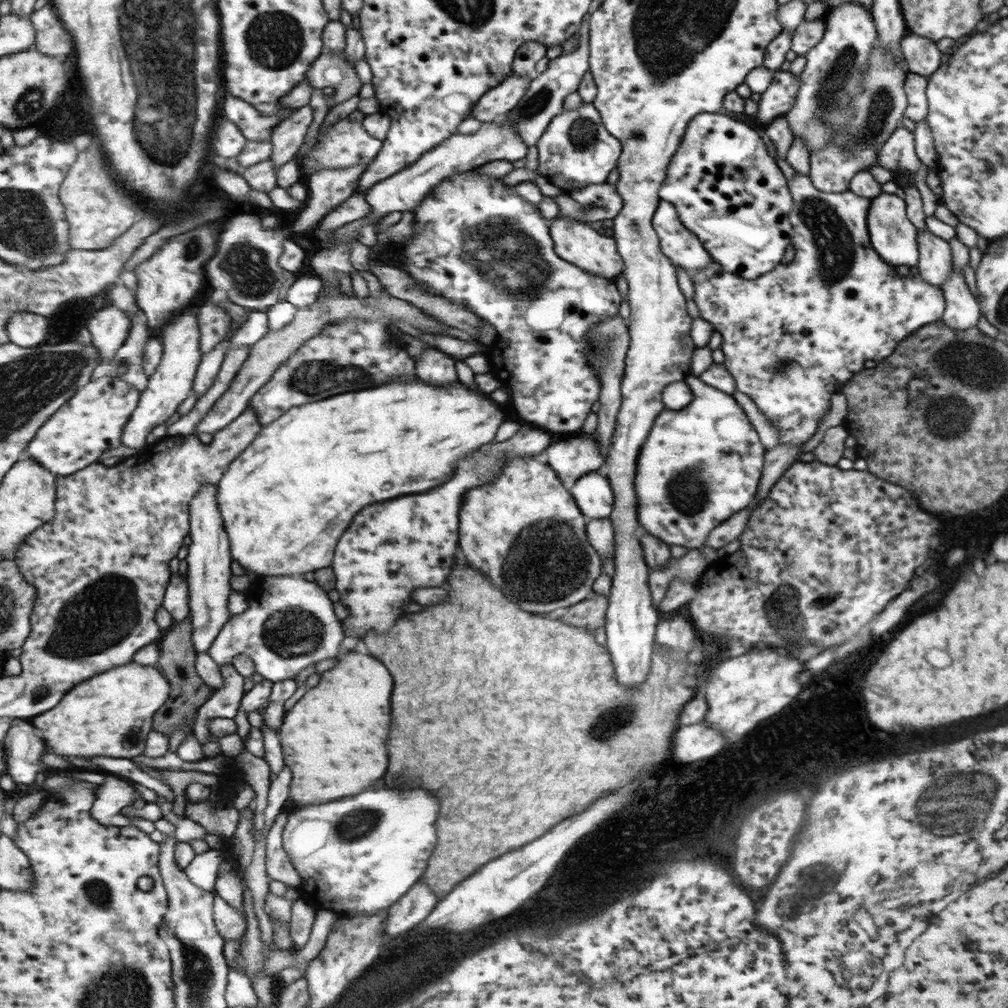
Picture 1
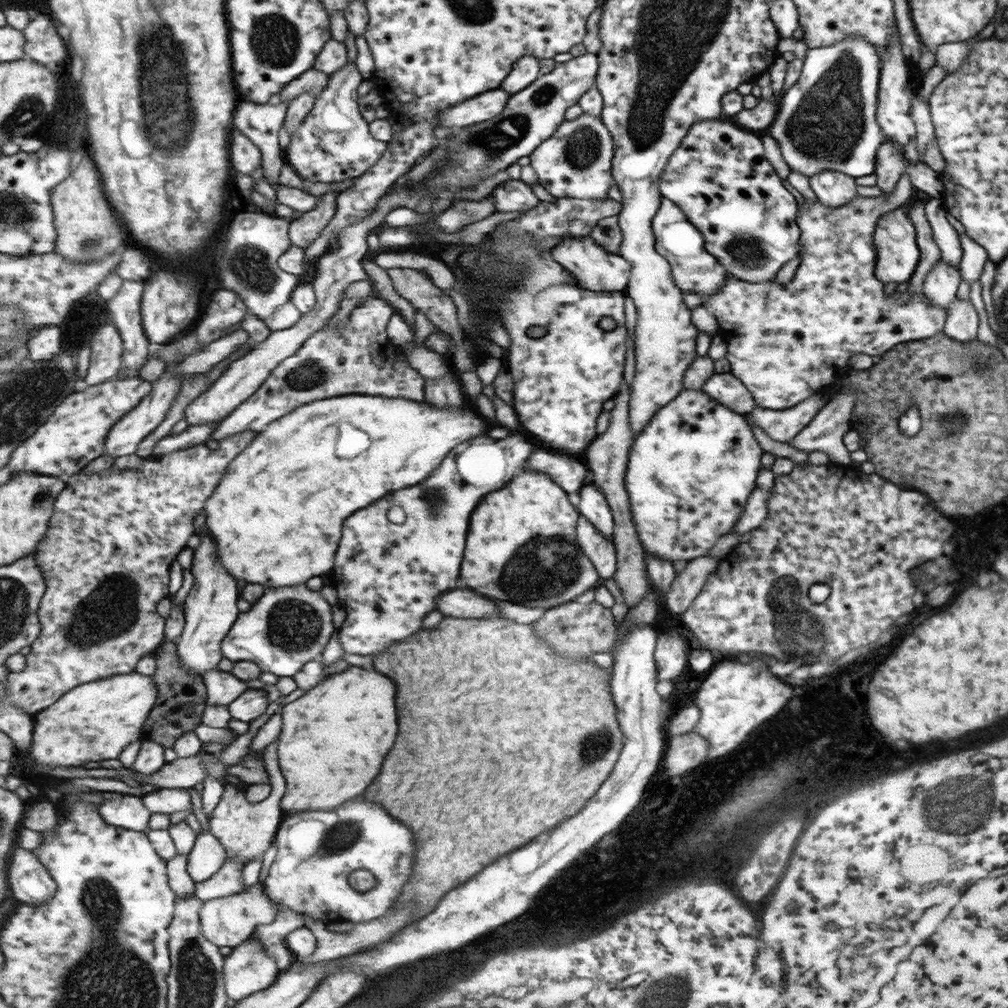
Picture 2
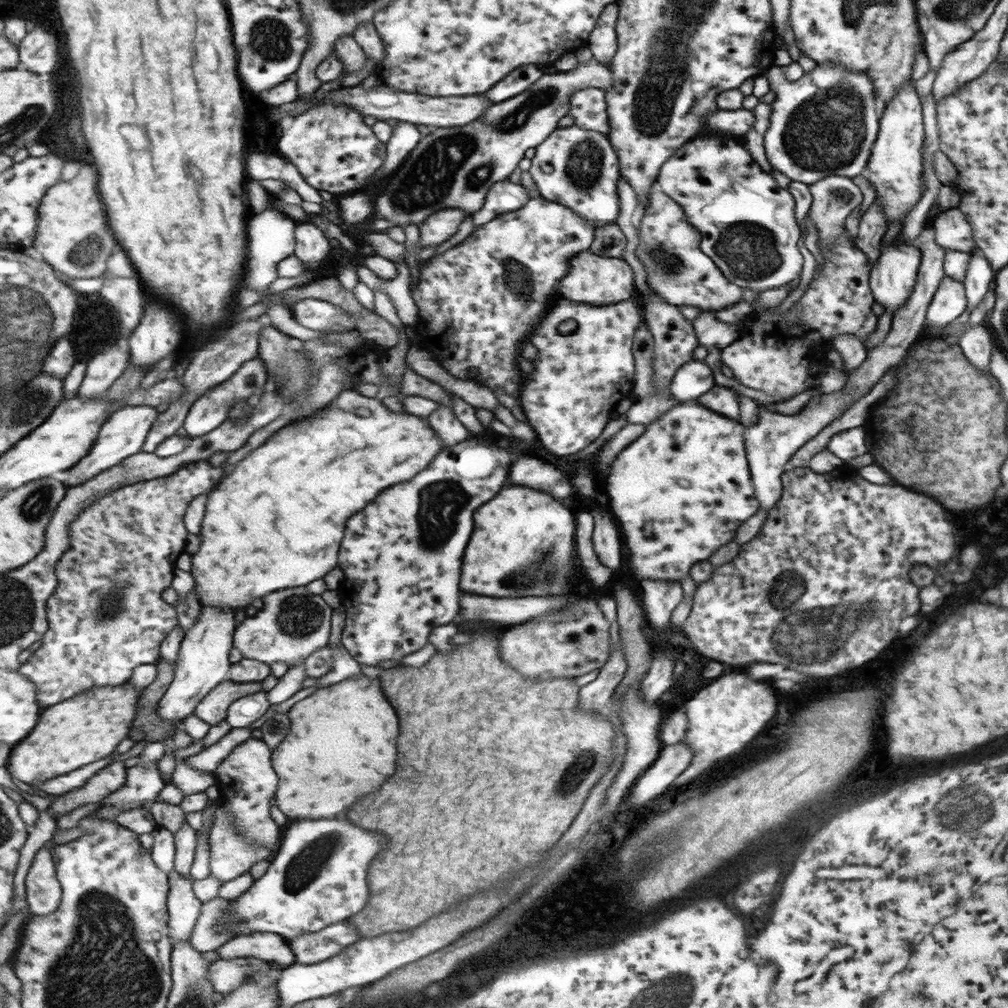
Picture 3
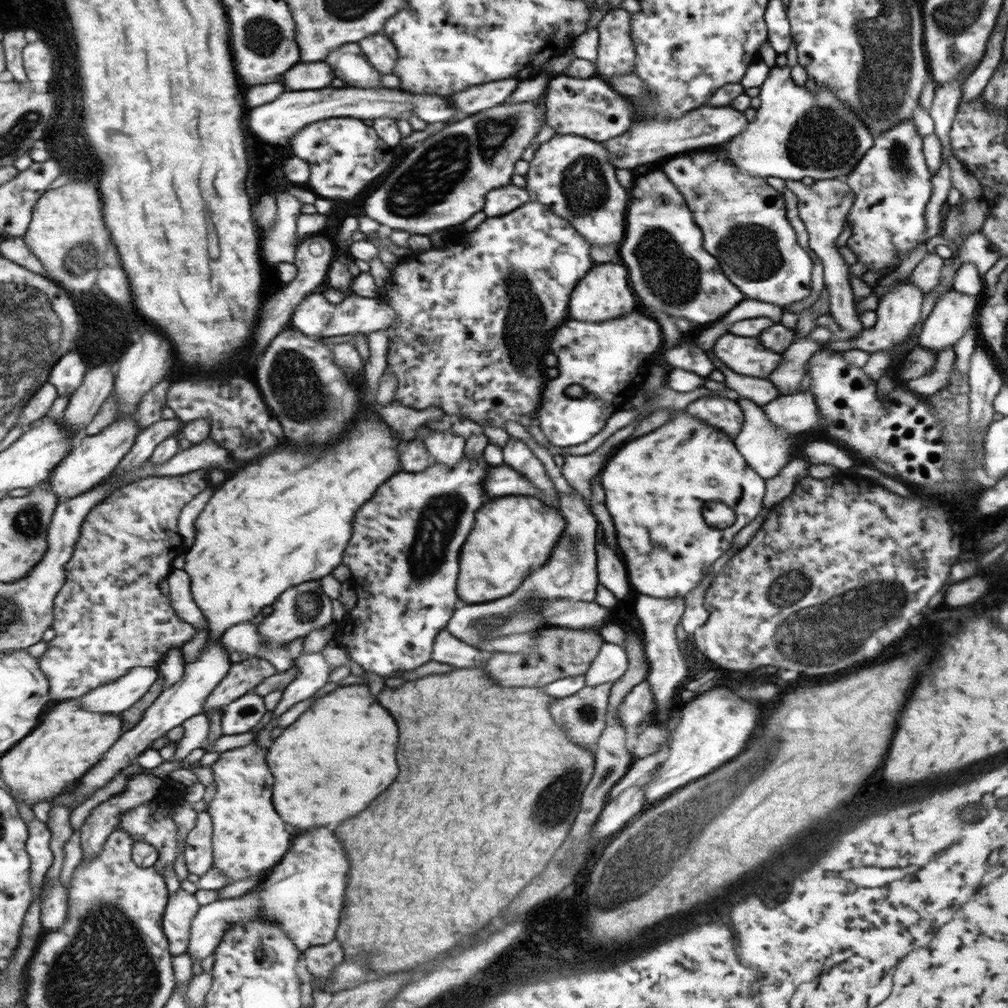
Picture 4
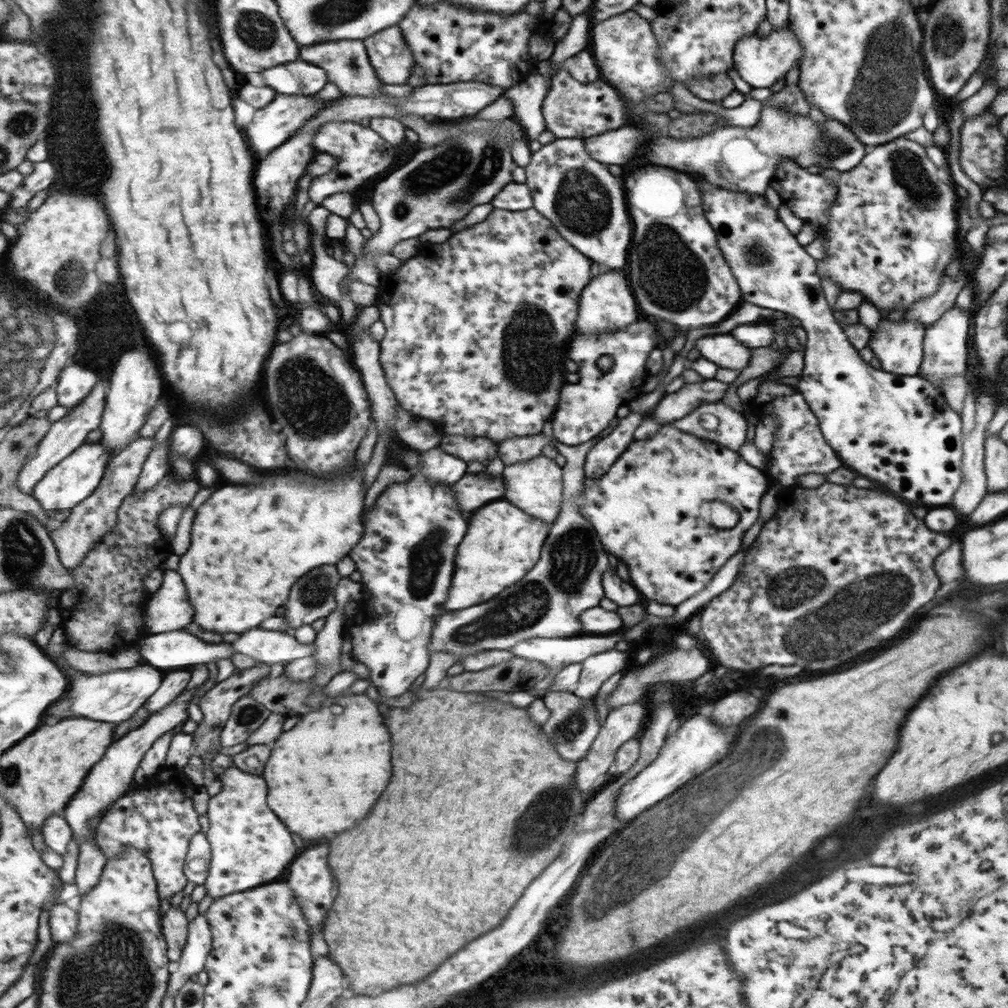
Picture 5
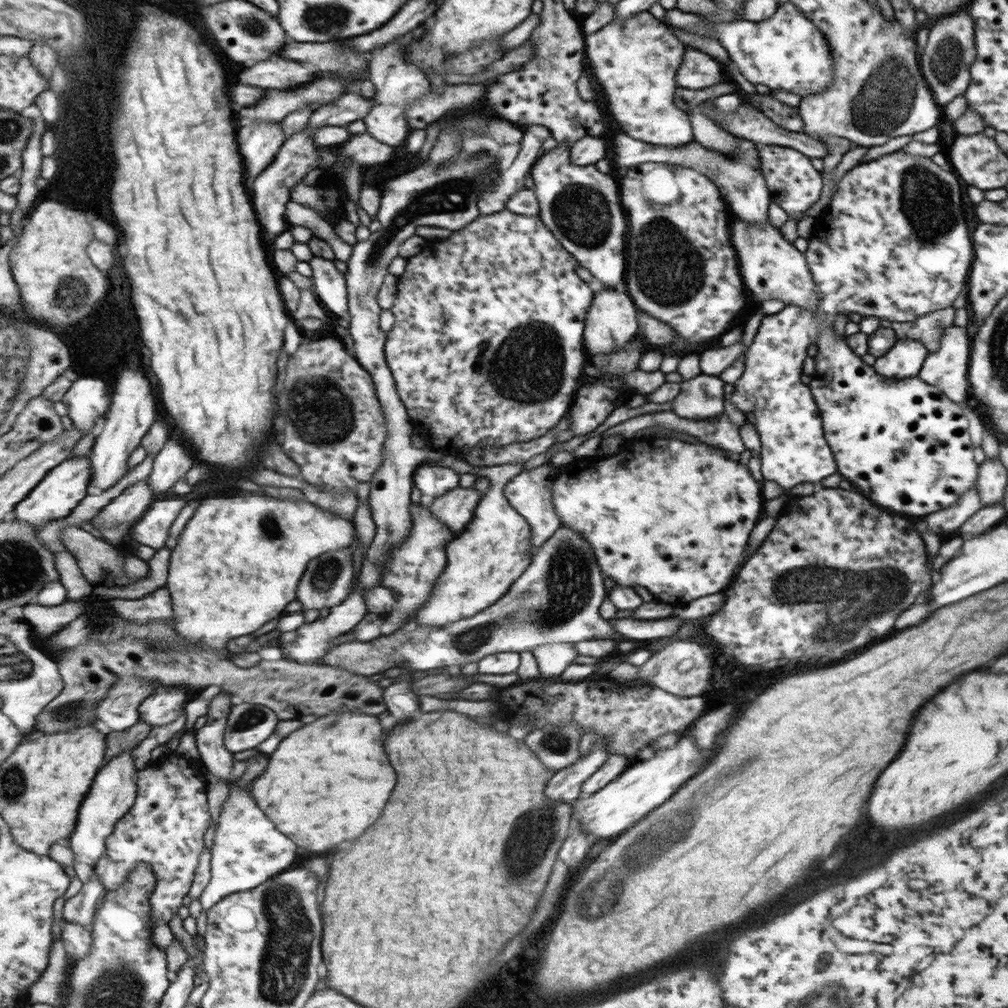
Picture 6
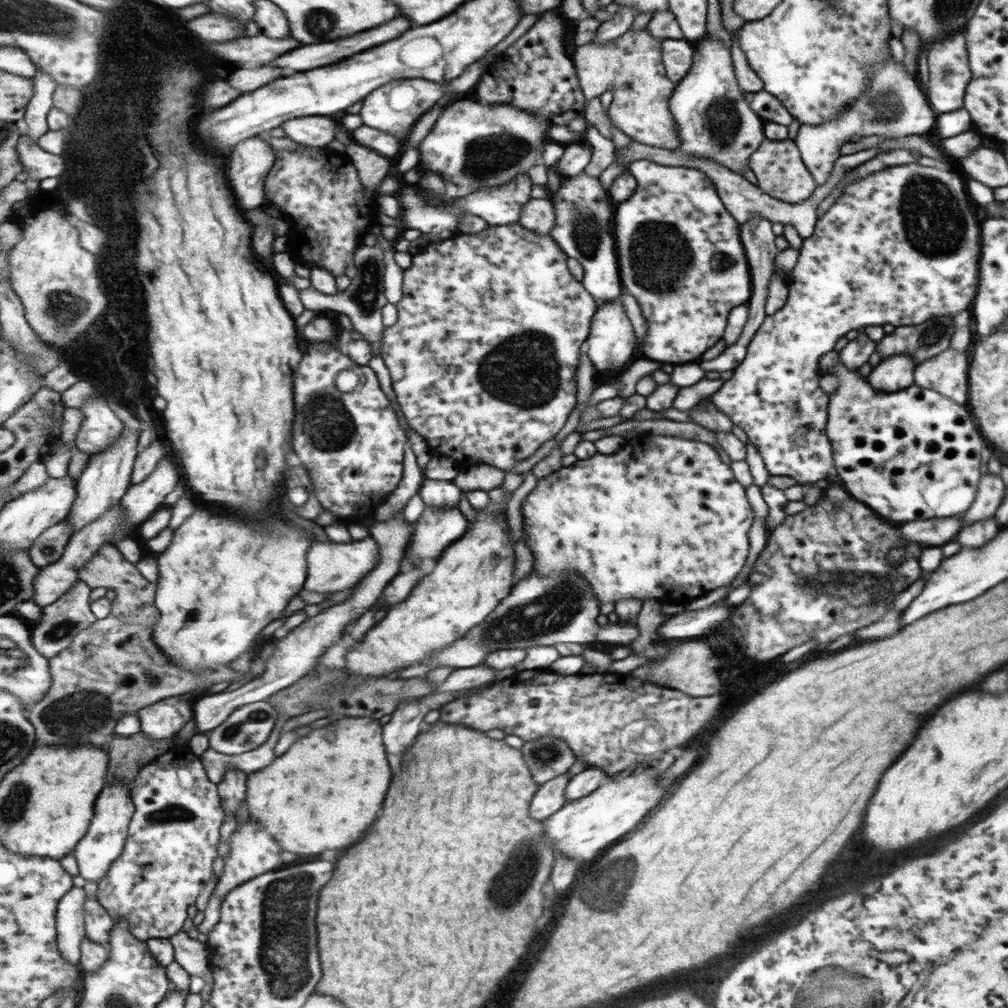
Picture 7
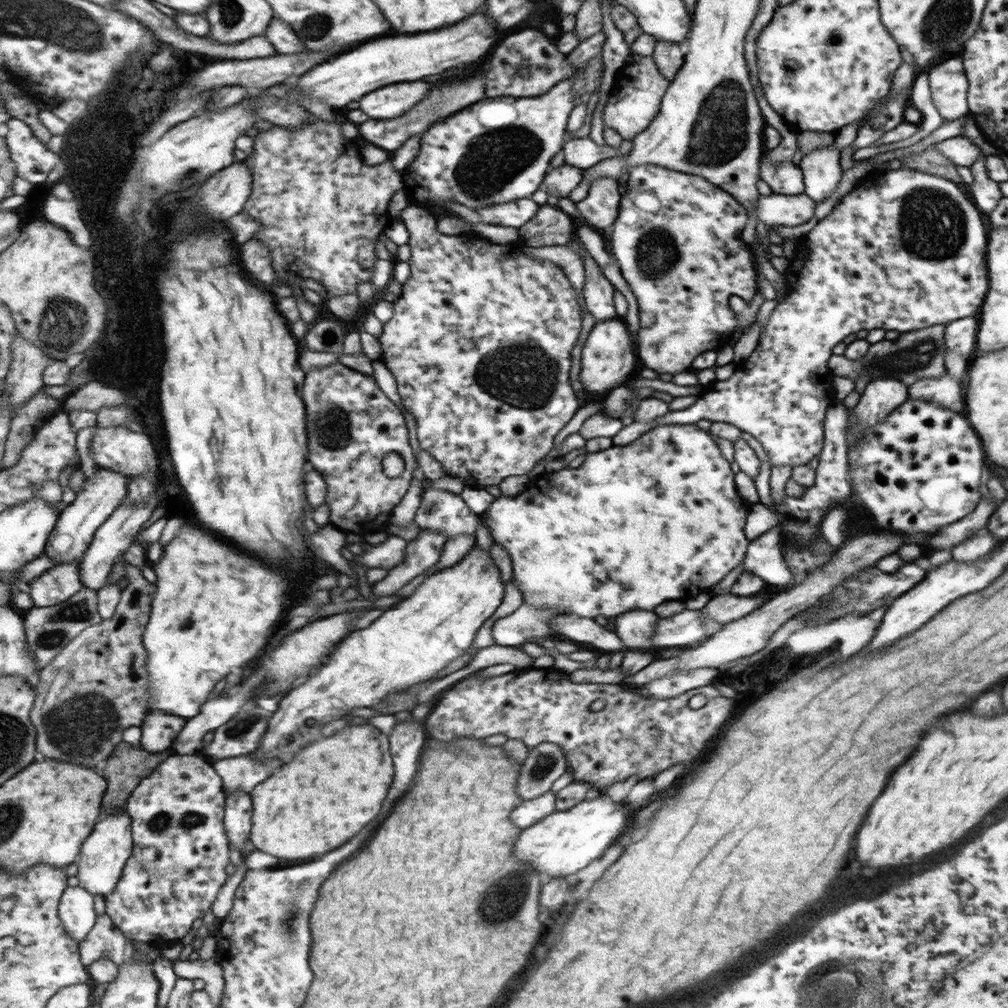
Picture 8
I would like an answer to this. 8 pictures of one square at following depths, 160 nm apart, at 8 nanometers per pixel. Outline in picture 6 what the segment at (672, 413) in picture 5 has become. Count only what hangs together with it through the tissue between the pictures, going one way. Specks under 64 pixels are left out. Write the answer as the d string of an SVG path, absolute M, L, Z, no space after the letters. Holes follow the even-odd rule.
M699 374L679 384L679 394L671 400L671 412L687 420L703 420L723 413L723 382Z

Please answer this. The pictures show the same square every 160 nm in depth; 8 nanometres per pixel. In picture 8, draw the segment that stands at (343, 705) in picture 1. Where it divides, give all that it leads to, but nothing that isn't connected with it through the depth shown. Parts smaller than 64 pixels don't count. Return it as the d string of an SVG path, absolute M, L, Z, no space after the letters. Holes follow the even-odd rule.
M349 726L331 738L313 742L250 792L254 804L250 838L254 848L278 860L313 860L325 856L347 844L381 814L393 776L395 770L389 752L389 736L375 726Z

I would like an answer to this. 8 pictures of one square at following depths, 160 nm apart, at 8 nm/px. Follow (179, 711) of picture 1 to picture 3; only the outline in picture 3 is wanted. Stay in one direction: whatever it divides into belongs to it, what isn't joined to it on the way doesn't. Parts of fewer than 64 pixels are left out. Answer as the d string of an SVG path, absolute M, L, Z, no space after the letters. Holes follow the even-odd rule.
M161 658L156 667L158 678L143 690L138 715L129 738L134 741L155 742L164 738L174 738L175 733L183 728L183 721L170 721L160 715L160 702L176 678L176 667L172 662Z

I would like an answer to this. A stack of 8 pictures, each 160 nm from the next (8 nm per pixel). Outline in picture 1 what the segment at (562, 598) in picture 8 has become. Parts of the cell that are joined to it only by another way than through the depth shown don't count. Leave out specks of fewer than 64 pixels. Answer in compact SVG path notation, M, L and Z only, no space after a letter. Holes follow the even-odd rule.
M688 375L685 379L691 401L681 410L661 411L657 424L652 424L645 452L641 452L641 468L636 468L637 492L641 492L641 526L650 535L669 545L695 549L707 544L707 536L715 528L747 507L760 482L763 446L757 440L747 415L732 396L720 392Z

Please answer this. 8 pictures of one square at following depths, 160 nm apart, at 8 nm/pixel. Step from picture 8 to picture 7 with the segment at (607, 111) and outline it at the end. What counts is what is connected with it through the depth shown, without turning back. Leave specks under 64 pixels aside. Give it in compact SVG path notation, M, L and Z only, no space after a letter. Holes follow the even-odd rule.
M645 27L642 30L627 29L621 36L604 43L590 41L575 49L576 66L607 66L613 72L611 102L607 115L610 124L625 136L645 146L673 150L680 144L676 133L676 120L670 111L670 96L675 85L668 79L662 63L662 39L655 38Z

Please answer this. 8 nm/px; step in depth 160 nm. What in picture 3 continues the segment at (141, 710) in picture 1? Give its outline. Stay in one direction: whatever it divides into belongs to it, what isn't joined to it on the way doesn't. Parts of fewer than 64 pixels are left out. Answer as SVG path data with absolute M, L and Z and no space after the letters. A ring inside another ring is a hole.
M129 680L119 686L91 688L73 700L65 700L42 711L33 736L28 736L12 749L7 766L12 777L29 786L39 785L111 756L132 732L142 693L143 690L137 689Z

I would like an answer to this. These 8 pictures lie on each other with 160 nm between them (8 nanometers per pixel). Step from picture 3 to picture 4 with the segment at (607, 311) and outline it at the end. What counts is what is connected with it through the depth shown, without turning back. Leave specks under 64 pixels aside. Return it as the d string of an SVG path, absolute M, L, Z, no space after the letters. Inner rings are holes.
M637 311L599 322L566 320L553 334L551 348L559 356L559 370L563 378L549 380L545 386L545 400L537 412L540 430L555 446L577 446L601 431L605 420L625 402L629 402L639 386L643 360L661 344L659 324ZM577 384L587 390L583 400L565 398L565 388Z

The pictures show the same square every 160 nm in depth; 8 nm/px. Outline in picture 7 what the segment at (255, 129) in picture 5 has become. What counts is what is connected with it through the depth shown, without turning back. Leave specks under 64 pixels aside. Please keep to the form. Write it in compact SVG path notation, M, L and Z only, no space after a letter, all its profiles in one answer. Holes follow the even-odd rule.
M257 135L237 144L228 159L229 180L233 180L233 192L241 196L241 206L245 210L263 208L267 177L278 159L276 150Z

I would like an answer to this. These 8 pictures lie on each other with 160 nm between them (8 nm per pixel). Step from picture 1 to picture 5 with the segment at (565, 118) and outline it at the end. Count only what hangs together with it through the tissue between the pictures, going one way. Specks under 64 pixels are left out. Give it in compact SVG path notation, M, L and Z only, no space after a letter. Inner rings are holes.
M576 138L559 139L543 145L532 154L531 163L526 169L526 183L534 198L534 207L560 230L570 245L581 251L589 260L597 262L602 270L621 270L625 264L627 246L631 242L631 224L625 210L622 177L611 176L607 166L593 160L586 151L584 141Z

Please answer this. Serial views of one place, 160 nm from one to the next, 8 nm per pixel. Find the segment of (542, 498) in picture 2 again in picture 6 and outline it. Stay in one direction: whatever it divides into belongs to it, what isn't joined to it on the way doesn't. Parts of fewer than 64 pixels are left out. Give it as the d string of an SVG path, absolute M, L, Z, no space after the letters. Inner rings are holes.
M511 463L511 464L499 464L499 466L474 466L473 470L471 472L468 472L473 475L482 476L489 478L491 480L491 488L486 491L485 495L483 496L483 499L479 502L479 505L477 507L477 510L475 511L473 520L468 524L468 527L465 531L463 531L460 535L455 537L451 543L448 543L448 566L446 566L447 570L445 570L445 574L442 574L440 576L441 582L438 582L436 584L436 588L434 588L434 591L432 592L432 598L428 600L420 608L420 612L412 618L409 622L408 629L417 628L419 625L431 625L436 627L442 627L446 624L451 624L460 620L463 620L464 618L471 618L474 617L477 613L480 613L481 611L484 611L487 607L491 607L492 604L495 604L502 596L505 596L508 594L509 589L513 586L513 583L516 582L517 579L520 578L520 576L523 576L525 574L525 571L528 570L530 566L532 566L533 559L535 557L534 552L532 551L532 526L527 522L527 519L520 513L515 510L515 508L512 507L511 503L509 503L509 499L505 497L504 488L505 485L515 476L522 472L523 463Z

